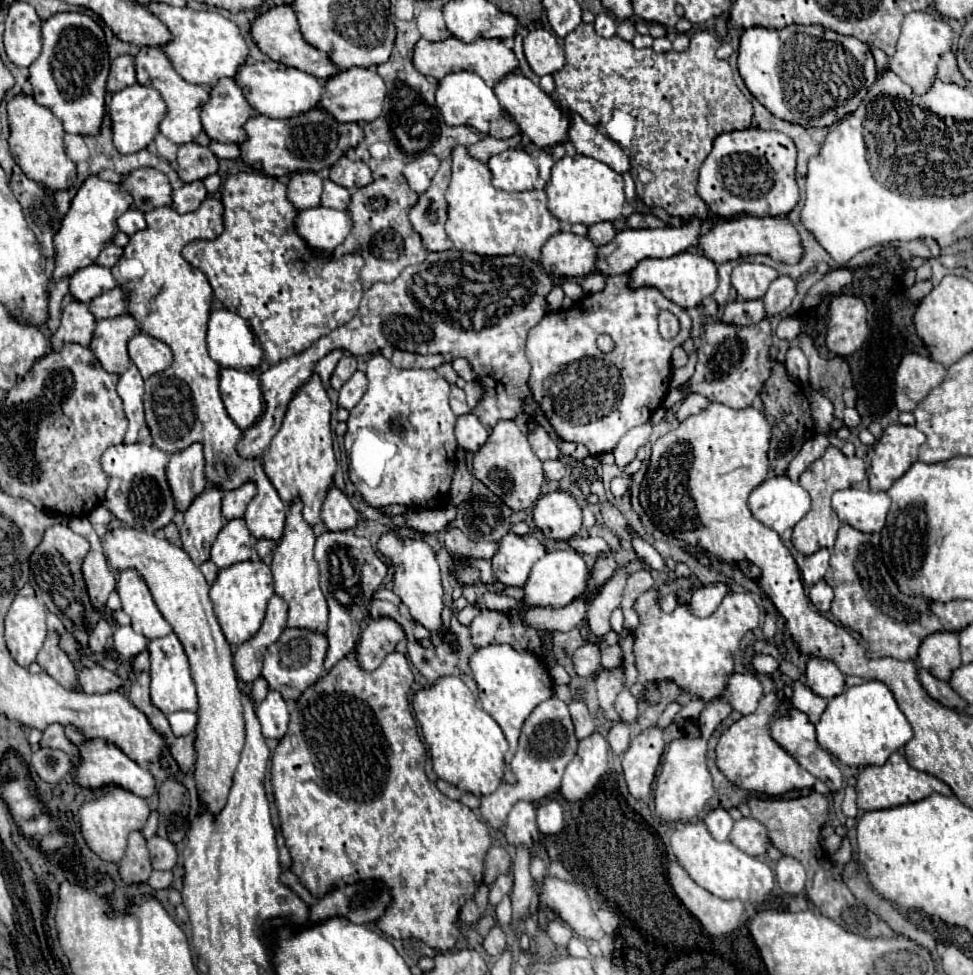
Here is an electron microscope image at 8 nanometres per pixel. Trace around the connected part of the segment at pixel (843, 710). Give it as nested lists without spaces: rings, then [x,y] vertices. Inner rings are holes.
[[[866,680],[832,698],[816,724],[818,744],[848,766],[882,766],[912,738],[912,726],[898,708],[894,694],[880,680]]]

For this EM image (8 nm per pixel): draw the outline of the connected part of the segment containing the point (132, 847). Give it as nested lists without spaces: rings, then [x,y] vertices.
[[[142,832],[130,834],[126,854],[118,866],[120,866],[120,878],[126,884],[144,884],[150,878],[152,864]]]

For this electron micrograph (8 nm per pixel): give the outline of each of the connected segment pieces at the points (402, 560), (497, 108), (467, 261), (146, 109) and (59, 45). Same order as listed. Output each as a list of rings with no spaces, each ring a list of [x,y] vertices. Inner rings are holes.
[[[384,534],[378,540],[378,550],[392,562],[392,566],[396,568],[394,572],[394,594],[408,606],[412,618],[422,624],[426,630],[430,630],[432,634],[438,634],[442,640],[448,640],[450,632],[442,630],[444,622],[442,622],[442,578],[440,578],[440,566],[434,558],[432,548],[424,542],[424,540],[400,540],[394,534]]]
[[[456,72],[456,74],[448,74],[446,78],[442,78],[440,86],[436,90],[436,104],[448,126],[464,124],[482,134],[498,138],[498,140],[520,134],[520,128],[514,122],[514,118],[508,116],[506,110],[500,106],[496,94],[494,94],[494,88],[486,86],[486,82],[474,72]]]
[[[454,248],[446,252],[430,252],[424,262],[402,270],[402,274],[394,282],[378,282],[370,290],[366,290],[356,316],[348,324],[332,330],[328,336],[322,336],[308,350],[294,354],[260,374],[260,386],[266,398],[266,414],[262,414],[262,422],[258,422],[258,426],[250,426],[250,430],[244,430],[244,438],[242,442],[238,442],[238,454],[242,454],[244,458],[250,458],[250,454],[264,454],[266,446],[282,426],[290,400],[312,378],[318,360],[322,360],[332,350],[352,352],[352,356],[366,356],[390,344],[392,348],[416,354],[442,352],[450,356],[462,356],[474,368],[476,380],[484,390],[482,400],[474,408],[474,414],[480,418],[480,422],[488,428],[494,428],[500,420],[516,420],[516,416],[524,412],[526,400],[532,398],[532,390],[528,386],[530,364],[526,360],[526,336],[528,330],[536,326],[546,314],[546,296],[552,286],[554,284],[550,276],[542,272],[536,262],[518,256],[482,258],[478,254],[466,254]]]
[[[134,84],[116,92],[110,102],[110,118],[112,118],[112,140],[118,152],[134,154],[146,148],[158,134],[158,126],[166,118],[166,114],[168,114],[168,106],[158,94],[158,90],[154,90],[152,86]]]
[[[62,12],[54,14],[42,24],[42,54],[30,66],[30,84],[34,86],[34,100],[52,110],[56,118],[60,118],[62,126],[70,134],[80,136],[96,136],[100,134],[106,110],[106,78],[110,70],[110,58],[106,50],[106,38],[102,28],[86,14],[80,12]]]

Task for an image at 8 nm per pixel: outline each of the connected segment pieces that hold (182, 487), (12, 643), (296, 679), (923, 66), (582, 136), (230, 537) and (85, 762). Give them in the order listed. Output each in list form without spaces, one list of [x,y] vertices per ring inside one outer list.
[[[192,444],[182,454],[170,456],[166,468],[166,480],[170,484],[176,510],[186,512],[190,504],[204,492],[204,454],[200,444]]]
[[[16,596],[6,614],[6,646],[24,668],[36,660],[46,640],[46,612],[36,596]]]
[[[286,628],[282,636],[266,650],[264,654],[264,666],[262,666],[262,676],[268,682],[270,690],[276,690],[282,694],[286,702],[296,702],[302,692],[316,684],[318,678],[324,674],[324,658],[326,658],[328,642],[324,634],[316,634],[310,630],[300,630],[300,628]]]
[[[910,12],[904,16],[902,34],[896,46],[896,54],[890,60],[890,68],[914,88],[916,94],[924,94],[936,76],[936,64],[940,56],[952,46],[952,28],[944,18],[934,18],[930,12]]]
[[[572,114],[570,142],[574,144],[576,152],[608,164],[618,174],[626,174],[632,168],[630,158],[624,154],[624,150],[608,136],[598,132],[596,126],[590,126],[582,118],[578,118],[578,114]]]
[[[242,518],[226,522],[226,526],[220,530],[210,560],[218,568],[228,568],[238,562],[246,562],[252,558],[252,534],[246,528],[246,522]]]
[[[96,738],[96,740],[84,740],[76,748],[78,748],[76,782],[80,786],[90,788],[90,790],[96,790],[96,788],[102,788],[102,786],[124,786],[124,790],[130,790],[130,792],[134,792],[142,798],[150,798],[154,794],[156,786],[154,786],[152,774],[146,768],[138,766],[132,758],[128,758],[118,746]]]

